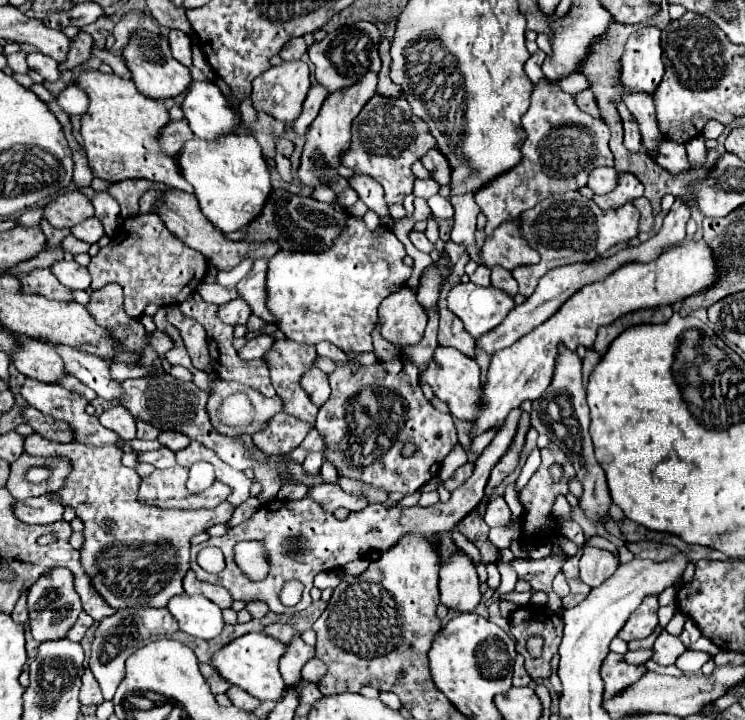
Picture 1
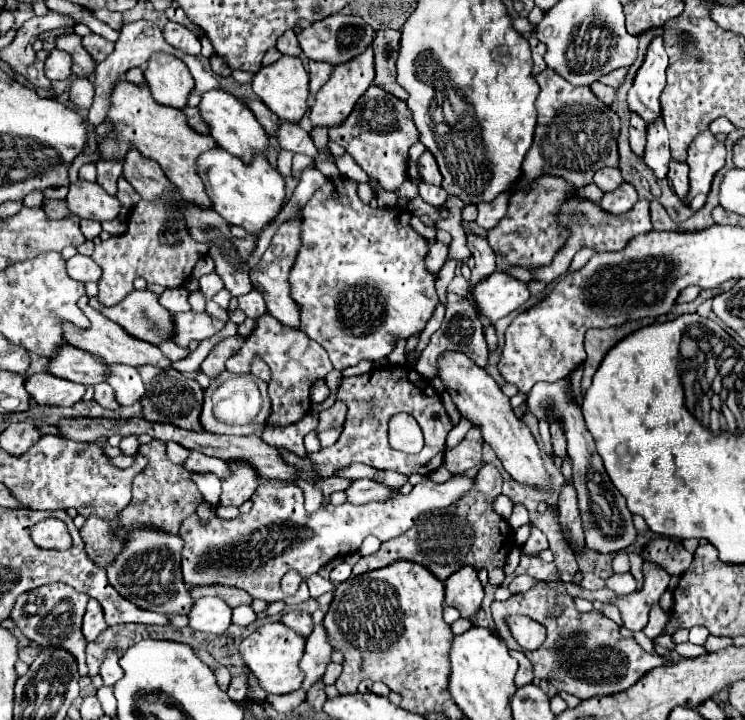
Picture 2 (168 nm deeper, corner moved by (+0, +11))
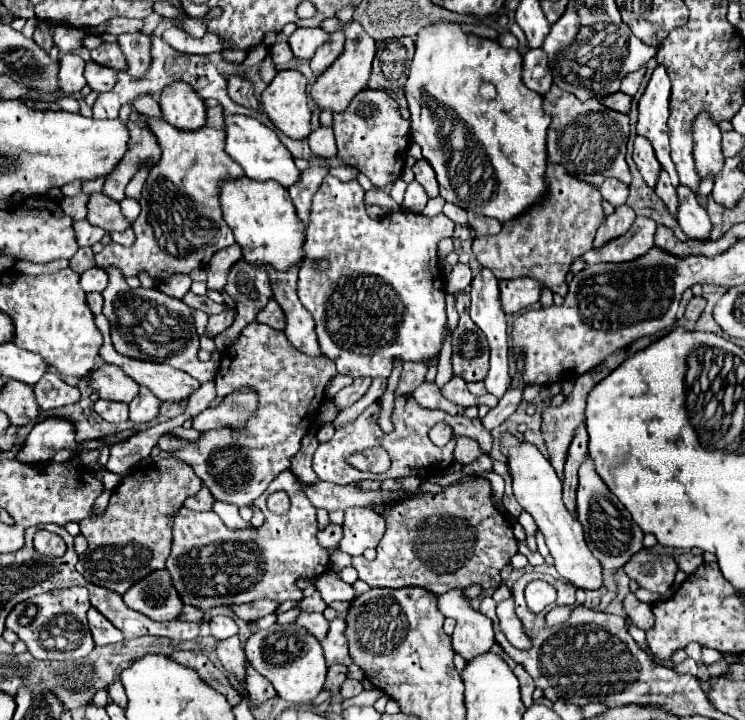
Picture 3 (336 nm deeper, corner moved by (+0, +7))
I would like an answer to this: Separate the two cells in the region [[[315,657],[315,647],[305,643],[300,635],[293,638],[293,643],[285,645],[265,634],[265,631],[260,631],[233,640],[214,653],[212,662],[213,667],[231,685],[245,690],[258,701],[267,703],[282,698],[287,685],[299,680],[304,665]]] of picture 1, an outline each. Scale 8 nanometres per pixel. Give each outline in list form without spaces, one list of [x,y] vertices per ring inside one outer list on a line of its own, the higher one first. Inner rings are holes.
[[[265,631],[252,632],[233,640],[221,650],[215,652],[212,658],[213,667],[231,685],[245,690],[258,701],[262,703],[276,701],[282,698],[282,694],[287,688],[279,670],[280,659],[287,652],[286,647],[287,645],[265,634]]]
[[[300,635],[293,638],[293,643],[287,645],[286,651],[286,655],[280,659],[279,670],[285,684],[289,685],[299,680],[302,668],[316,657],[316,652],[315,647],[305,643]]]

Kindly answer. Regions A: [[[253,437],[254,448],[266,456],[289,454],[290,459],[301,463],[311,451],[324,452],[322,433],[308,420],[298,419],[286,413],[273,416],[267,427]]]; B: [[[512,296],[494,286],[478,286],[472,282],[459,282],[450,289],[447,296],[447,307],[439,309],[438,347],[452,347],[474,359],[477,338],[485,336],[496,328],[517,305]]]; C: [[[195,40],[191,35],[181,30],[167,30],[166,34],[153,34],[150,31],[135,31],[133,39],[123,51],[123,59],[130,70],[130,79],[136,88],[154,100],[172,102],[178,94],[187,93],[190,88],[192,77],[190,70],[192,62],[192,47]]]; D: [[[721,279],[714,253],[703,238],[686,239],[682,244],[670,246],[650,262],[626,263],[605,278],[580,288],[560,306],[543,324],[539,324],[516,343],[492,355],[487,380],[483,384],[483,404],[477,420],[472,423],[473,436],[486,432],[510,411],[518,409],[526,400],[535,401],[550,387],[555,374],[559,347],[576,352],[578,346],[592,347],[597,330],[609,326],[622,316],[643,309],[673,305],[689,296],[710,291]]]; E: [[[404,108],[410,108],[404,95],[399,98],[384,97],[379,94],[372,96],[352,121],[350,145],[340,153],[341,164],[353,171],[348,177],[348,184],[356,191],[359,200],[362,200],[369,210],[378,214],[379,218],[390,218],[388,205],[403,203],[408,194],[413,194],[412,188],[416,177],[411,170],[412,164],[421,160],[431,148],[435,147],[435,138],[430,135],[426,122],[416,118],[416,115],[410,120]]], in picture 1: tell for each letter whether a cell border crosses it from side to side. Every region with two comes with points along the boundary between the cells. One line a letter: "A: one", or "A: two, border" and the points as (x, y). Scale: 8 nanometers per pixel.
A: two, border (312, 426), (301, 442), (288, 453)
B: two, border (446, 307), (462, 323), (476, 339)
C: two, border (165, 34), (171, 54), (187, 67)
D: one
E: two, border (353, 171), (370, 175), (375, 179), (381, 185), (384, 199), (388, 204)

